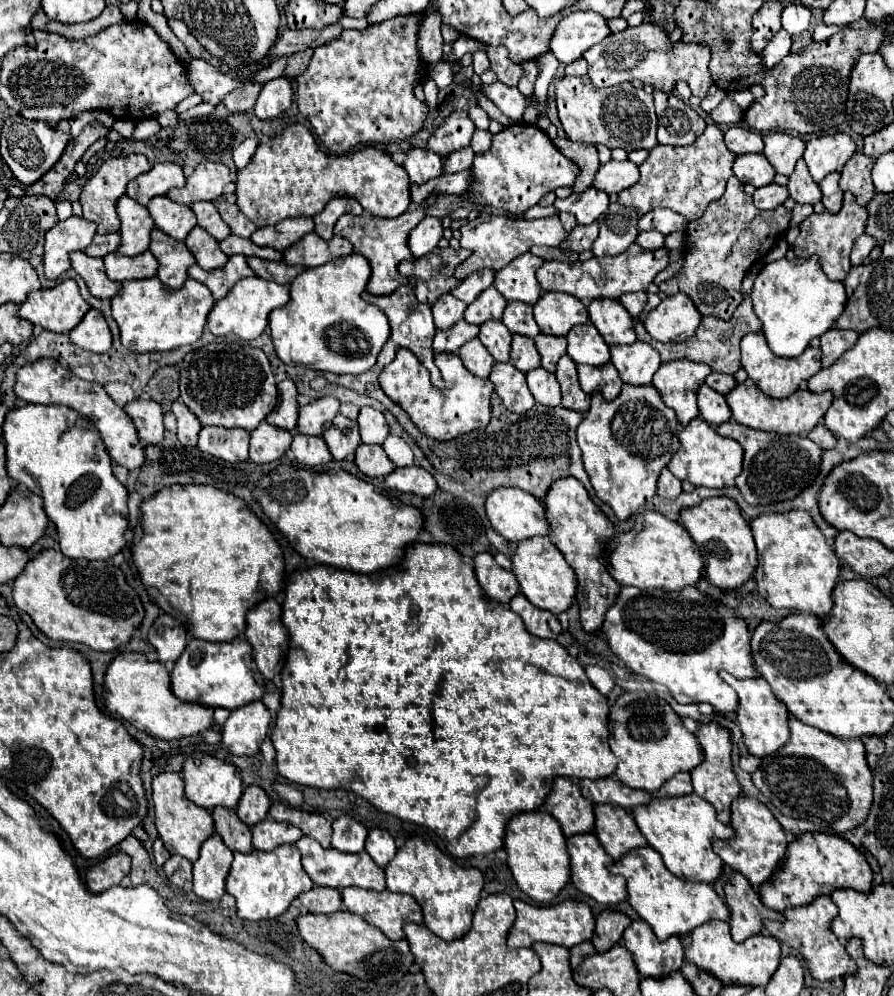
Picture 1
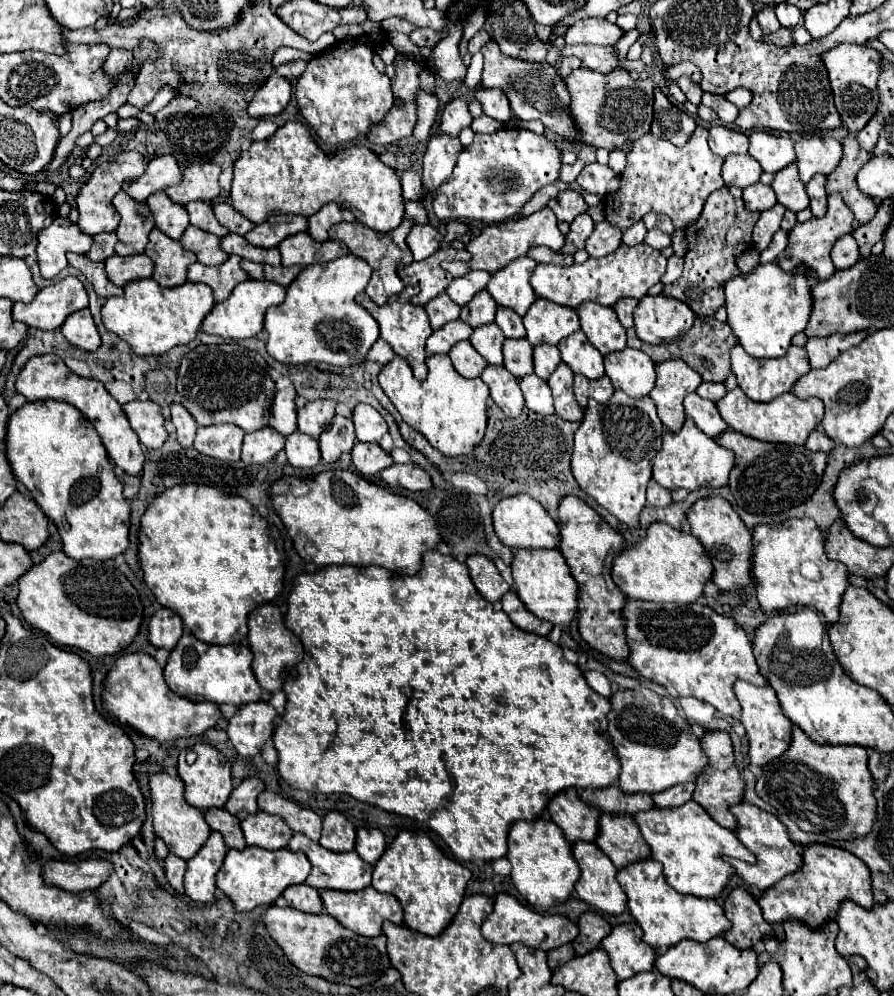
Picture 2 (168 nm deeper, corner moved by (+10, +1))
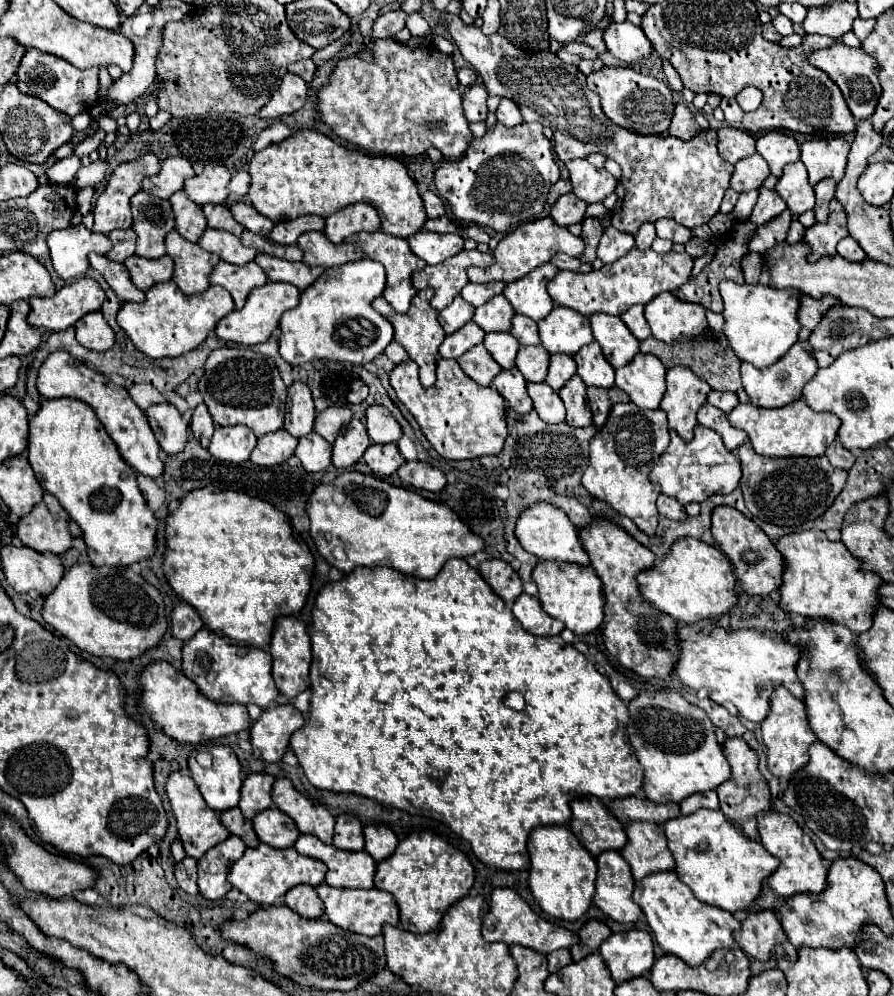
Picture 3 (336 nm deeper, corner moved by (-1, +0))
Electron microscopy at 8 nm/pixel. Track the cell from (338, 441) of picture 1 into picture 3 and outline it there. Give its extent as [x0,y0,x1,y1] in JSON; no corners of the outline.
[333,418,369,468]

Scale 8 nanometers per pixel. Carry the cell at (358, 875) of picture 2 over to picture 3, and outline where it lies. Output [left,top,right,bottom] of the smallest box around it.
[295,836,377,888]

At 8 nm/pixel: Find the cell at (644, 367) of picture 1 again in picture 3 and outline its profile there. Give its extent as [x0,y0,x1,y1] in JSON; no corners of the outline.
[615,352,665,410]

